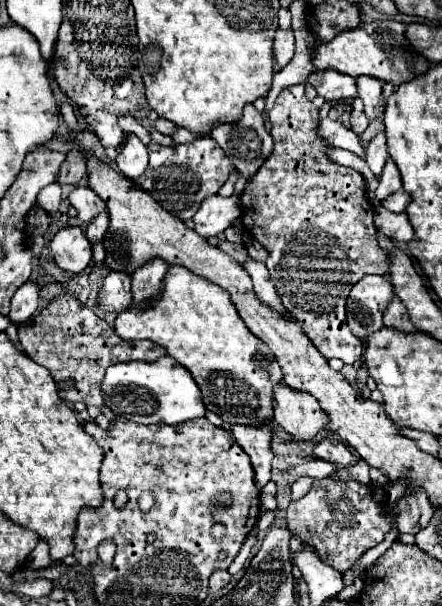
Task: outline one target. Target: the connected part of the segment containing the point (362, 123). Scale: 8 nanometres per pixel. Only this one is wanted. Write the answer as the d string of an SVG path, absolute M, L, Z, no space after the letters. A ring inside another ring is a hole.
M356 97L354 103L352 103L352 113L350 113L350 127L354 133L364 133L366 127L368 127L368 117L364 115L364 105L362 105L362 99Z

